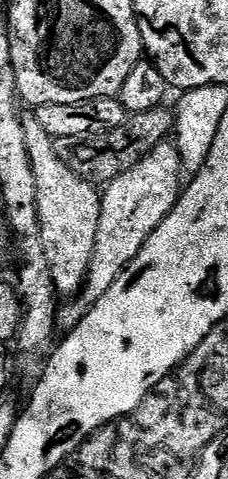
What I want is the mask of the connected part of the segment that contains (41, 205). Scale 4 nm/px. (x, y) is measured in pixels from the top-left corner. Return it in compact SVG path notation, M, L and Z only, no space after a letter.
M32 118L24 123L28 142L28 158L32 162L32 174L36 174L36 210L40 214L40 238L44 254L51 268L52 282L57 295L73 298L81 291L89 272L89 262L95 249L96 230L100 227L102 197L99 189L90 181L80 178L64 162L54 149L54 139Z

